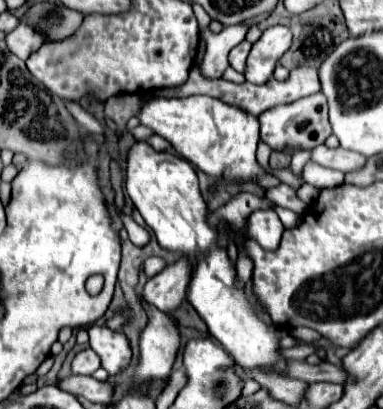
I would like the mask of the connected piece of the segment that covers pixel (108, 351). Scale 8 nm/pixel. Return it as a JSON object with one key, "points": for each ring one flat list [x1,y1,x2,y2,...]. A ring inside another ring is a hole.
{"points":[[90,325,88,333,90,333,90,347,96,351,96,355,102,361,102,367,112,377,122,373,130,365,132,349,130,349,128,337,122,331]]}

